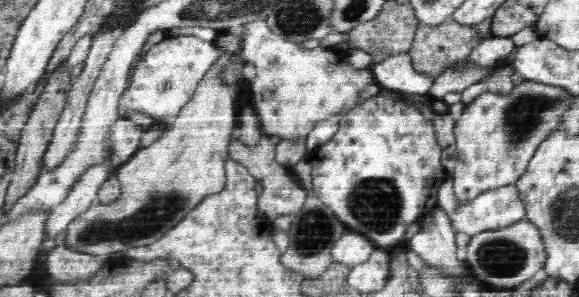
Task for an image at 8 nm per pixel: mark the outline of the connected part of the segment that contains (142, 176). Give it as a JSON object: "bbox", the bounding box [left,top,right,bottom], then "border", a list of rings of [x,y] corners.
{"bbox":[61,31,242,255],"border":[[[219,31],[214,44],[225,51],[225,56],[216,62],[197,85],[192,99],[178,112],[174,123],[166,125],[162,136],[152,145],[141,148],[132,155],[132,158],[116,169],[116,176],[121,184],[121,195],[114,203],[102,204],[95,202],[88,211],[81,213],[68,225],[61,242],[70,249],[90,255],[106,255],[125,253],[128,249],[142,247],[157,242],[166,235],[170,228],[176,227],[200,201],[208,195],[215,195],[226,188],[225,164],[229,156],[229,146],[233,137],[236,137],[239,88],[236,85],[228,86],[222,81],[219,73],[230,63],[230,55],[241,55],[242,38],[230,31]]]}

